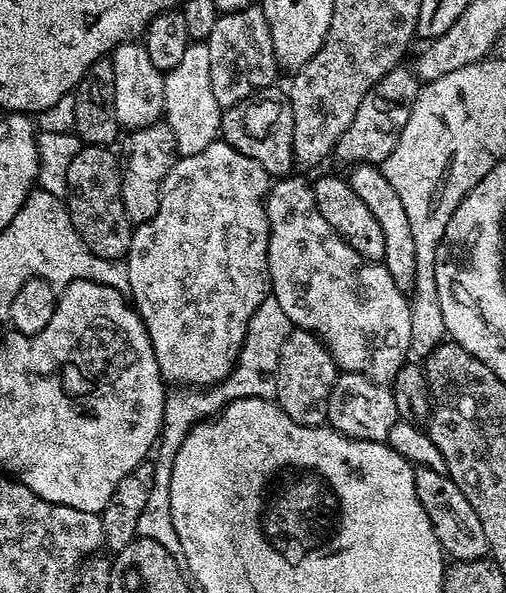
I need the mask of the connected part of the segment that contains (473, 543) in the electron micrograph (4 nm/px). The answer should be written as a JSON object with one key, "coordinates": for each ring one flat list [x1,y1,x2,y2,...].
{"coordinates":[[417,467,414,486,418,502,422,502,426,514,432,519,434,534,440,547,453,561,483,560,489,555,486,534,482,530,482,522,478,522,478,514,474,514,474,506,470,506,466,494,458,490,458,486,449,478,447,472]]}

